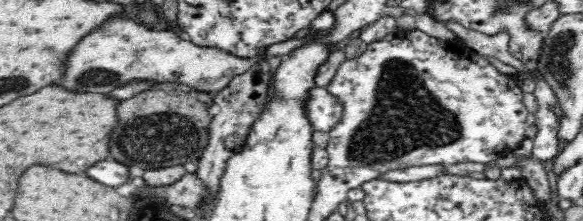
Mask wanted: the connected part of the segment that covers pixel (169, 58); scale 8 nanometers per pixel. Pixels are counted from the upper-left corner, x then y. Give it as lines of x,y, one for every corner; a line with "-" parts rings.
116,16
102,29
90,33
82,39
82,43
76,45
76,49
68,57
68,71
62,87
80,93
109,94
132,82
148,82
148,90
176,87
214,95
228,87
234,77
248,71
258,60
268,59
270,55
288,55
302,43
306,43
306,38
290,38
282,43
274,43
273,46
264,48
262,57
252,60
220,49
200,47
190,40
181,39
171,30
146,29
126,16

